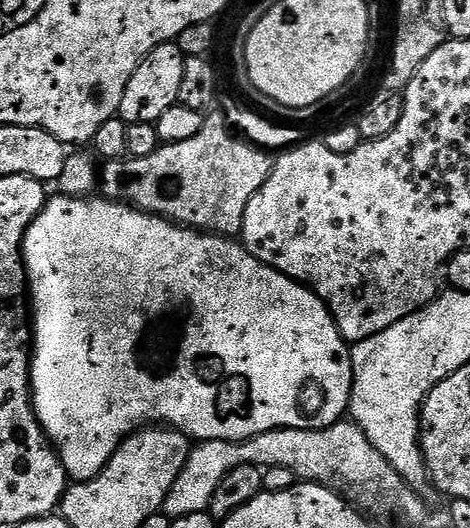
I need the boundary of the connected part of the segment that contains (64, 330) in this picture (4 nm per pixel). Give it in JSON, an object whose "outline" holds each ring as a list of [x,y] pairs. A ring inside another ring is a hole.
{"outline":[[[58,196],[51,197],[46,203],[46,207],[38,213],[36,220],[26,230],[26,235],[22,240],[21,264],[24,267],[26,280],[28,283],[28,298],[34,301],[32,306],[32,357],[30,360],[30,389],[32,391],[32,401],[34,404],[34,415],[38,417],[38,423],[42,425],[42,430],[50,440],[50,445],[58,454],[58,459],[62,462],[62,467],[66,470],[67,479],[74,482],[87,482],[92,480],[108,464],[108,460],[116,452],[116,448],[126,438],[132,434],[137,434],[143,428],[173,428],[186,435],[191,440],[207,442],[208,440],[228,440],[229,442],[245,442],[252,436],[260,436],[264,432],[273,430],[283,430],[284,428],[304,428],[305,430],[323,430],[332,424],[343,421],[344,415],[350,408],[350,393],[352,392],[352,360],[350,359],[350,346],[342,333],[338,330],[338,325],[334,322],[334,317],[330,314],[330,309],[319,294],[308,289],[302,283],[276,272],[268,264],[256,260],[247,252],[241,241],[231,240],[226,236],[208,234],[200,230],[191,230],[185,226],[178,225],[177,222],[169,222],[166,218],[160,218],[156,214],[145,214],[142,210],[136,210],[129,204],[121,202],[111,202],[105,196]]]}

